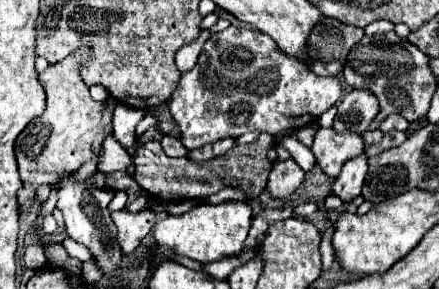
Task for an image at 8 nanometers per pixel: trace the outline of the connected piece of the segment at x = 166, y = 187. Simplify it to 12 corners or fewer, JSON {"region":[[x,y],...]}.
{"region":[[272,135],[218,159],[168,157],[160,141],[136,151],[134,179],[166,201],[238,187],[256,199],[272,169]]}

